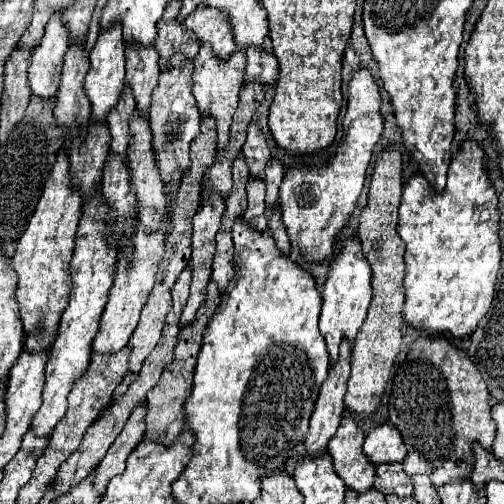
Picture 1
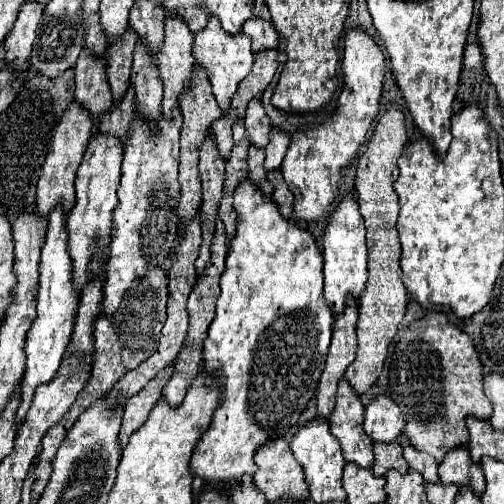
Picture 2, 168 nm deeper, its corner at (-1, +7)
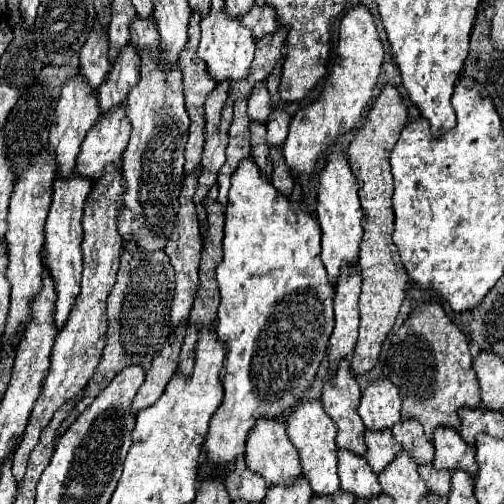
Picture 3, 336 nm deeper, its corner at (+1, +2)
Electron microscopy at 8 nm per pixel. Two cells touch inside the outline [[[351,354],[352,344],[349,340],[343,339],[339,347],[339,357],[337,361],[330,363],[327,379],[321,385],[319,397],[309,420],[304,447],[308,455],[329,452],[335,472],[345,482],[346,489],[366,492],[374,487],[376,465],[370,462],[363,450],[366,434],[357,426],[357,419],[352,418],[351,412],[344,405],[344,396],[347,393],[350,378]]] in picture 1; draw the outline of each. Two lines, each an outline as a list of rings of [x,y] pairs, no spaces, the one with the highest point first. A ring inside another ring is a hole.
[[[343,339],[339,347],[339,357],[337,361],[330,363],[327,379],[321,385],[319,397],[317,397],[311,419],[309,420],[308,434],[306,439],[304,439],[305,453],[308,455],[325,452],[329,441],[331,441],[331,438],[337,432],[337,428],[339,428],[342,413],[346,409],[344,396],[347,393],[348,380],[350,378],[351,354],[352,344],[349,343],[349,340]]]
[[[344,409],[339,428],[329,441],[329,452],[335,472],[345,482],[346,489],[366,492],[374,487],[376,465],[364,453],[365,433],[356,424],[351,412]]]

